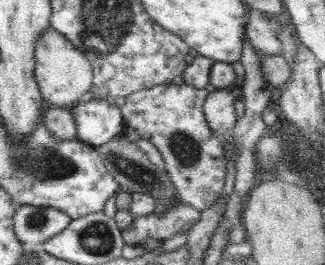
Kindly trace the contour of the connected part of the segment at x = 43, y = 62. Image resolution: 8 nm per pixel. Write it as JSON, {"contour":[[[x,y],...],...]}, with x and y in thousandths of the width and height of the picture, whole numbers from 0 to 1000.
{"contour":[[[160,94],[111,162],[111,291],[114,317],[148,396],[222,411],[249,358],[286,336],[289,272],[283,234],[262,204],[225,170],[212,143],[182,125]]]}

